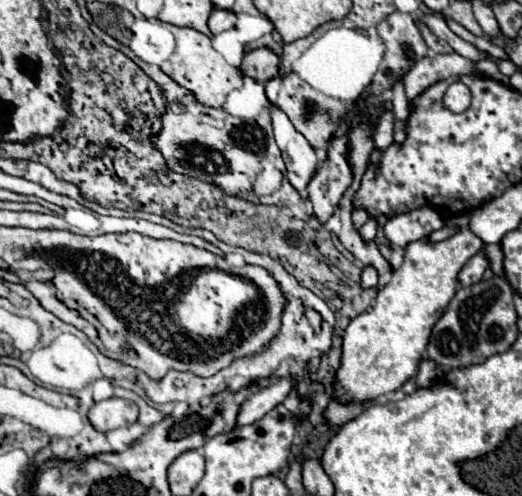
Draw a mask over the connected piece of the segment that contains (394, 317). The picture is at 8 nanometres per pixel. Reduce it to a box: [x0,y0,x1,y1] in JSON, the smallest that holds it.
[336,213,504,403]

